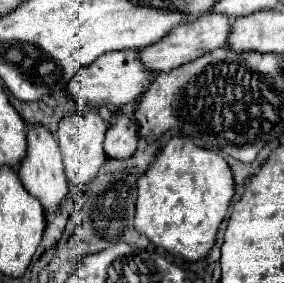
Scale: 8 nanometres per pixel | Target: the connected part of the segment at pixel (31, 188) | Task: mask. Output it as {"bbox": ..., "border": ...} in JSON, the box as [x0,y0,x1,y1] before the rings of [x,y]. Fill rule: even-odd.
{"bbox":[19,126,67,214],"border":[[[29,126],[27,128],[27,156],[25,160],[19,164],[19,180],[23,182],[23,186],[27,188],[27,192],[31,192],[31,196],[35,196],[41,206],[43,206],[43,212],[45,214],[53,214],[59,210],[61,202],[67,198],[67,178],[65,178],[65,172],[63,172],[63,164],[61,164],[61,152],[59,152],[59,146],[57,146],[57,140],[55,136],[43,128],[43,126]]]}

